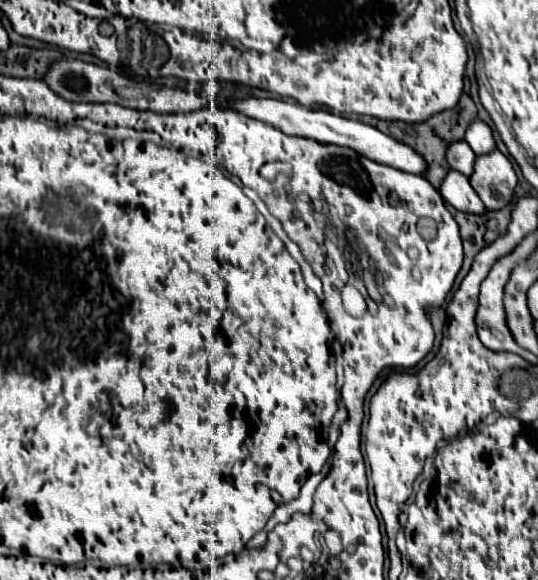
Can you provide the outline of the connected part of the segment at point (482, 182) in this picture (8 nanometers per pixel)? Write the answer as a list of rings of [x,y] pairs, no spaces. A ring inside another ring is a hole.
[[[496,149],[494,153],[478,157],[470,183],[482,197],[486,209],[496,211],[508,207],[514,201],[518,175],[510,159]]]

